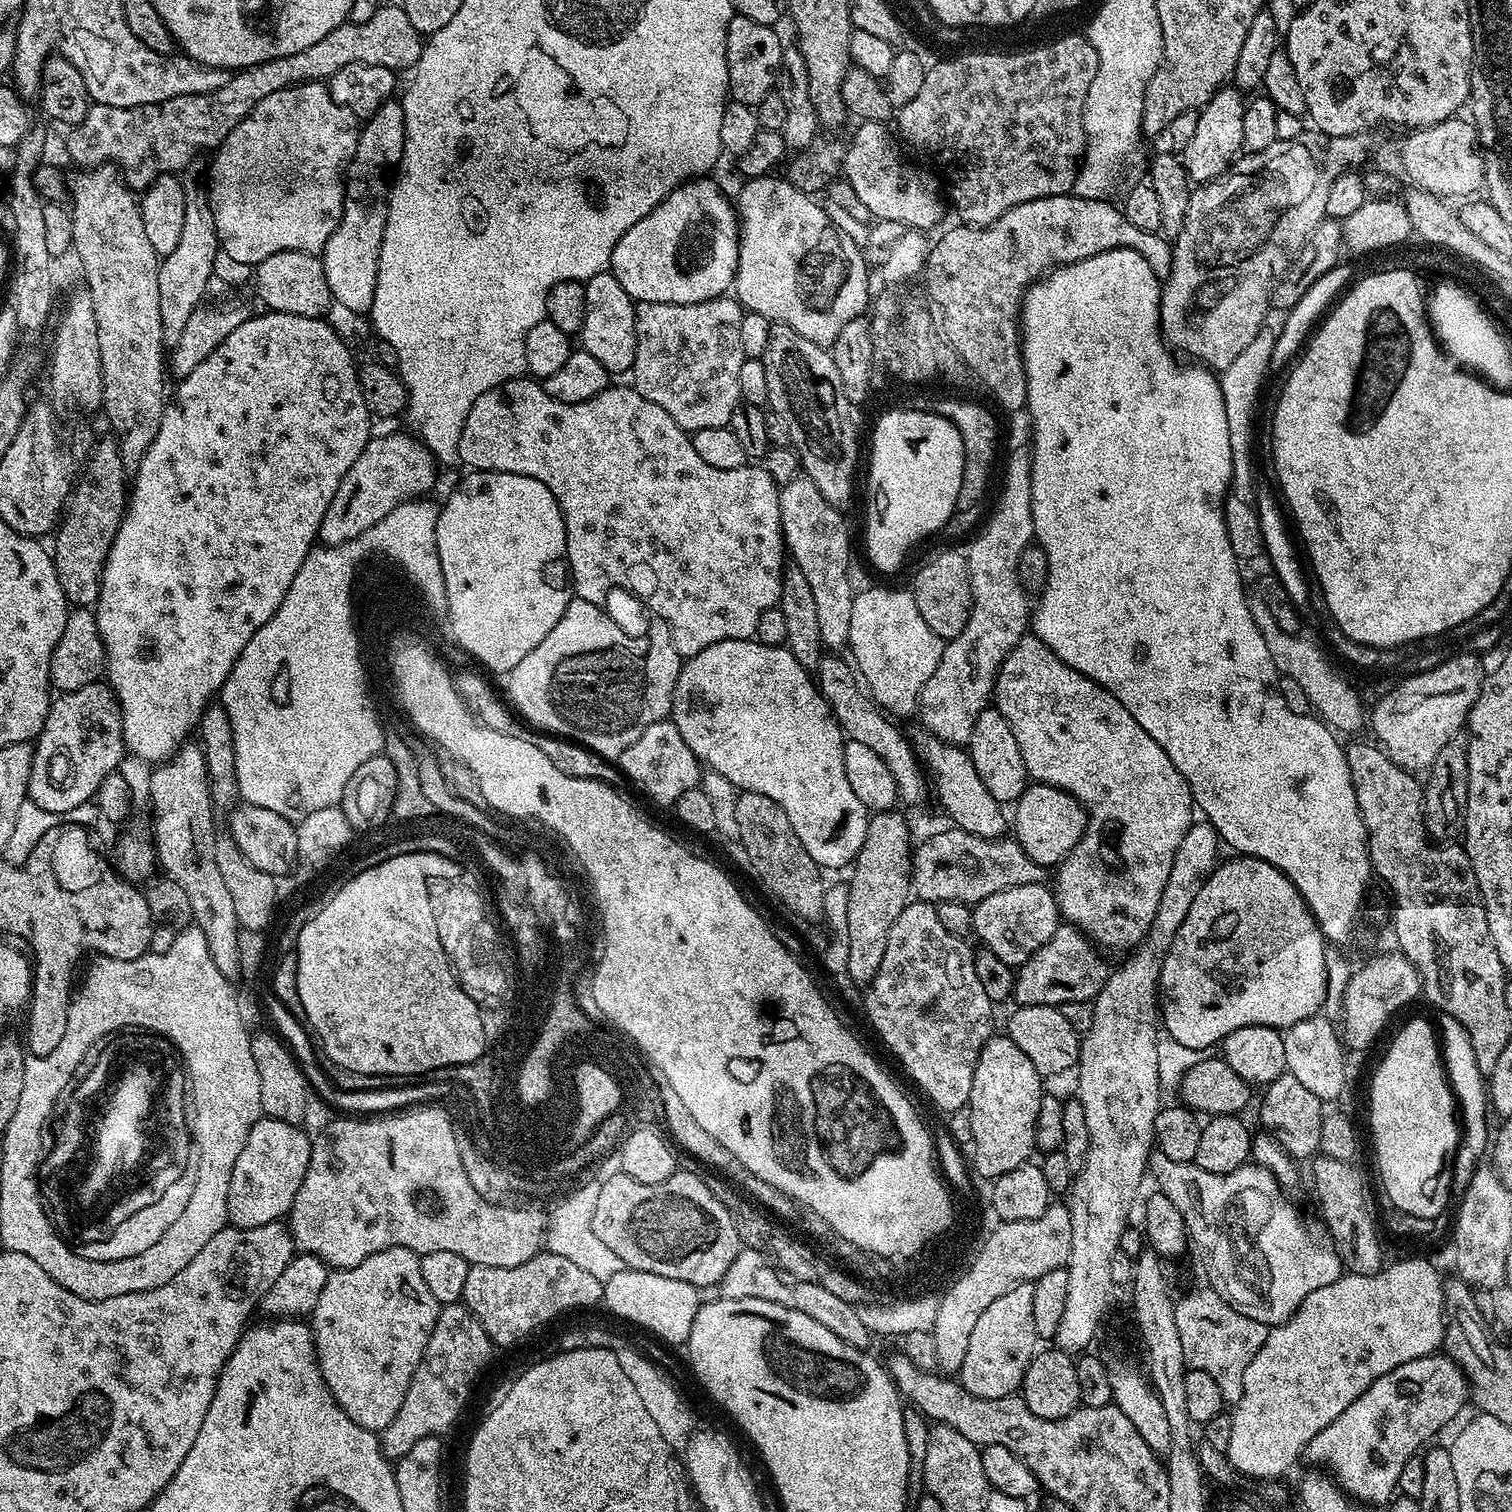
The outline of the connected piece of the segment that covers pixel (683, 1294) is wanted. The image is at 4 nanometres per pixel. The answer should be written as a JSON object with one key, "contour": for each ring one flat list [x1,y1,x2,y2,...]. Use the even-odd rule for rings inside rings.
{"contour":[[625,1268,624,1271,614,1274,614,1278,603,1281,604,1295,603,1307,608,1307,616,1316,637,1324,640,1328,649,1328,656,1336,661,1336,668,1344,683,1345,690,1334,690,1326,694,1326,694,1318,698,1314,702,1303,701,1293,690,1282,678,1282,678,1278,662,1278,662,1274,650,1274,639,1272,633,1268]]}

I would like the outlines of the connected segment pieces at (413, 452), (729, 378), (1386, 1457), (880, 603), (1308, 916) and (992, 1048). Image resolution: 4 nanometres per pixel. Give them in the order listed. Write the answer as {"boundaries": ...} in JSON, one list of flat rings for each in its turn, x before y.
{"boundaries":[[[388,432,385,436,376,434,368,439,362,454,358,454,358,459,354,461,354,466,346,470,346,478,338,482,338,490,334,493,334,498,330,498,330,506,326,506,326,518,322,518,318,537,321,545,335,546,350,542,382,522,382,518,386,518,386,514,390,514,390,510,394,510,398,504,427,497,424,495,436,484,438,461,429,445,421,442,415,435,412,436,407,436,404,432]],[[725,294,693,304,637,303,634,308,634,351,630,375,638,394,666,410,689,434,709,426,728,427,734,406,742,403,738,374,746,358,742,350,742,318,745,309,739,300]],[[1447,1354,1402,1362,1402,1366,1375,1380,1308,1443,1307,1459,1329,1464,1340,1491,1351,1499,1365,1506,1387,1505,1399,1489,1402,1466,1429,1443,1427,1440,1435,1432,1442,1431,1469,1400,1468,1379]],[[868,588,853,595,847,647,852,648,851,659,867,693,892,718,908,716,911,712,913,715,917,711,922,690,926,682,930,682,934,670,938,670,938,662,944,653,940,637,926,626,922,614,918,614,918,602,914,602,911,591,904,589,903,592,900,588]],[[1239,854,1231,857,1233,860,1225,859,1217,863,1211,874,1206,878,1202,890,1198,890,1198,898,1190,902,1190,914,1186,914,1186,922,1178,926,1174,934,1174,942,1170,942,1170,950,1164,955,1162,970,1160,971,1160,986,1158,989,1158,1008,1162,1013,1162,1028,1168,1036,1175,1042,1180,1042,1183,1046,1188,1046,1193,1050,1212,1050,1216,1044,1219,1045,1227,1036,1234,1034,1234,1030,1242,1030,1242,1026,1270,1026,1285,1030,1294,1026,1296,1022,1302,1022,1311,1016,1317,1015,1324,1007,1324,999,1328,996,1328,960,1324,956,1326,941,1316,920,1312,917,1312,911,1308,909,1308,904,1302,898,1302,894,1270,862,1259,860,1257,856,1242,856]],[[1007,1034,993,1035,982,1046,980,1057,974,1066,974,1086,970,1086,970,1098,966,1105,972,1112,971,1147,976,1148,976,1170,974,1166,976,1176,977,1174,985,1176,985,1181,991,1182,997,1176,1006,1174,1033,1159,1040,1099,1046,1095,1045,1089,1040,1089,1040,1082,1042,1075,1035,1069,1034,1063,1030,1062,1030,1058,1011,1041]]]}

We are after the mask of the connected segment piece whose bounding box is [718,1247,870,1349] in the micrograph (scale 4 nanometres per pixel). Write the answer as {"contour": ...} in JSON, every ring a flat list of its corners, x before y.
{"contour":[[741,1247,739,1254,730,1262,730,1270,720,1279,719,1295,725,1300,730,1298,762,1298,766,1302,778,1302,778,1306,786,1306,790,1310,799,1310,800,1313,814,1318,814,1322,822,1322,826,1330,834,1330,838,1338,855,1348,867,1349,870,1329,864,1325,857,1305,842,1302,835,1294,830,1294,825,1287,814,1282,804,1282,792,1279,770,1263,769,1257,758,1250]]}

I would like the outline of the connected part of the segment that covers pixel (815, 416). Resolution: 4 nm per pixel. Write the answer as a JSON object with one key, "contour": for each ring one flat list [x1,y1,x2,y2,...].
{"contour":[[773,322,770,342,766,342,762,359,766,366,767,407,785,420,803,475,818,486,830,506,847,509,852,500,860,444,856,441,856,424,852,421,854,405,842,390,842,378,838,378,838,366,834,366,831,351,823,344,810,342,810,338,802,338,798,330]]}

